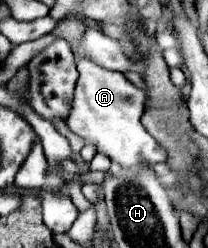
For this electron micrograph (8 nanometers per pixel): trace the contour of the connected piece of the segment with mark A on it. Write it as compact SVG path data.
M76 56L76 64L80 78L70 104L70 114L66 118L68 128L86 142L92 142L100 154L118 162L122 168L166 162L166 150L146 132L140 122L144 114L146 92L128 82L124 74L106 70L88 58Z

